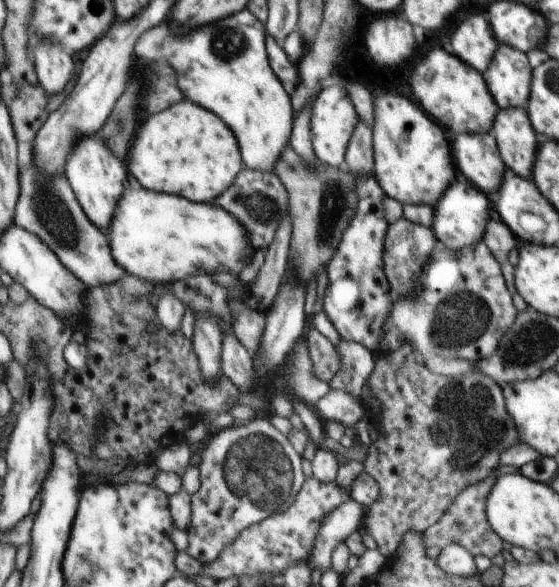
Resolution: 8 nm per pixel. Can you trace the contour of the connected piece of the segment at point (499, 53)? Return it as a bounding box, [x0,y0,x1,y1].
[482,45,532,109]

